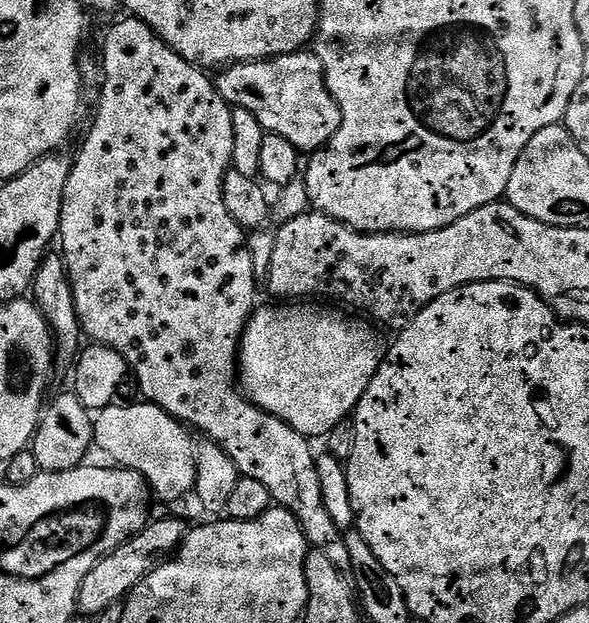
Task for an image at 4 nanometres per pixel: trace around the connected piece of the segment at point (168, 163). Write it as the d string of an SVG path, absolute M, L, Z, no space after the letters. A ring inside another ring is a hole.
M124 17L105 35L105 52L101 59L105 62L105 84L101 87L101 101L97 105L97 116L93 119L93 128L85 139L77 159L72 160L67 177L67 189L63 189L61 202L61 229L59 232L60 254L64 258L65 267L69 273L69 283L73 287L75 313L81 324L81 330L94 344L110 347L115 353L123 357L129 364L132 378L142 391L144 398L156 407L162 407L171 417L175 417L186 428L194 432L202 431L206 440L218 443L231 457L237 466L238 476L260 481L271 493L274 504L287 509L299 521L305 534L305 540L316 554L328 557L331 565L342 573L351 572L351 553L347 553L345 535L331 521L330 513L323 505L322 486L316 469L318 456L309 448L310 440L299 434L291 425L287 425L279 417L259 409L251 400L246 399L245 392L239 386L239 352L241 338L249 318L258 306L257 282L259 276L253 258L249 252L246 232L227 213L227 205L223 205L223 181L231 169L233 162L233 127L232 115L234 108L217 92L216 82L208 79L206 72L193 63L183 61L179 53L175 53L142 19Z

